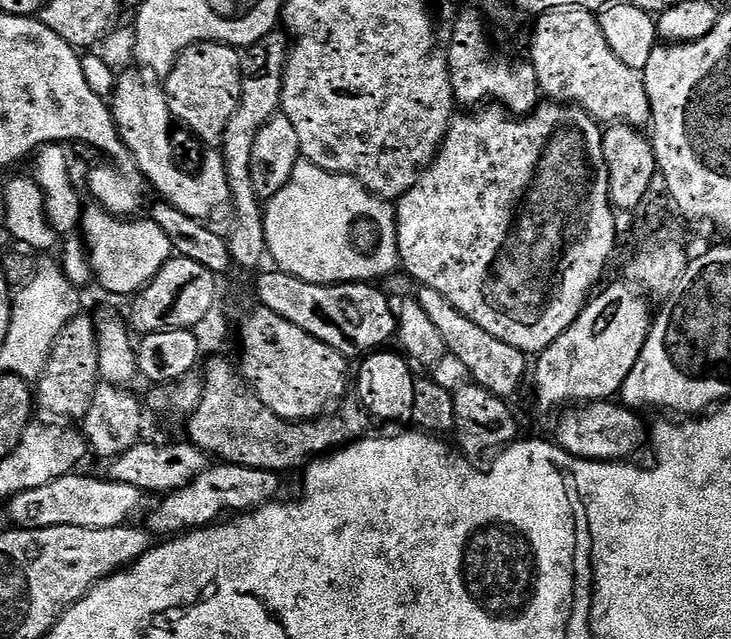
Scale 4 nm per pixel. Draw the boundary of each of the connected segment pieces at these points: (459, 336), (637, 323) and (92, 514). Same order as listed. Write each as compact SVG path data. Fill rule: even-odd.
M421 287L419 291L418 299L422 310L426 310L426 314L434 322L435 328L442 334L442 339L445 340L448 347L448 355L458 358L466 365L468 375L475 383L490 390L495 396L512 398L512 395L519 390L524 375L527 372L529 375L529 357L514 346L506 346L506 342L494 338L494 334L486 334L486 330L482 330L482 326L470 322L470 318L466 318L466 314L462 314L451 302L442 298L442 294L438 294L438 290Z
M631 283L628 284L612 284L605 292L597 291L584 305L574 323L545 352L535 357L536 404L542 411L555 413L593 400L612 400L619 393L630 370L634 370L634 362L638 362L642 354L642 346L654 319L653 309L648 309L647 302L643 300L645 297Z
M69 474L46 482L34 490L11 497L7 501L8 519L16 528L49 528L50 526L90 526L113 528L128 524L131 516L143 506L146 494L134 486L96 476Z

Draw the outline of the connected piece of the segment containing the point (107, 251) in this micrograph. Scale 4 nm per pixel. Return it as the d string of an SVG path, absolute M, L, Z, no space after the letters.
M92 202L83 209L80 217L82 238L89 250L92 261L92 275L95 283L101 284L116 296L135 297L141 288L146 287L162 270L174 251L170 238L162 227L149 218L125 218L114 216L107 208Z

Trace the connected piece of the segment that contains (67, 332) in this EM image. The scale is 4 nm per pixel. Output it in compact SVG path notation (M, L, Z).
M81 314L64 327L62 334L58 334L52 352L48 356L48 365L44 367L44 373L35 385L34 400L39 411L41 408L42 411L49 412L52 415L49 417L52 418L63 418L68 422L79 421L88 413L88 404L96 392L99 375L96 326L91 315Z

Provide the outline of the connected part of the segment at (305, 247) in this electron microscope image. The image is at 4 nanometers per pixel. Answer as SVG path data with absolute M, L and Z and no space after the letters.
M301 158L294 166L294 174L290 174L290 182L274 194L272 200L267 201L264 208L264 229L266 230L266 242L268 243L268 256L273 260L275 267L281 272L289 272L306 282L318 284L351 284L353 282L376 282L379 276L388 276L401 263L400 250L396 241L396 213L393 205L387 200L381 200L373 192L360 185L359 180L353 176L342 176L338 172L327 172L310 161Z

